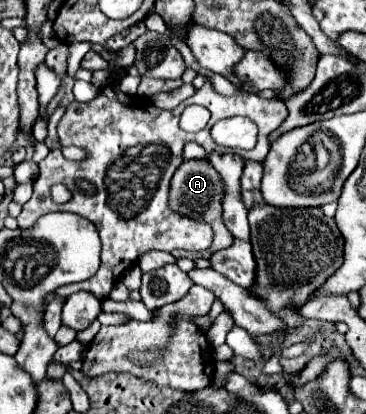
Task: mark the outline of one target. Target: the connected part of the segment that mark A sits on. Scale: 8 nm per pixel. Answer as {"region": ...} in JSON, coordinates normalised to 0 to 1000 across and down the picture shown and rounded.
{"region":[[[508,386],[497,391],[497,401],[475,415],[470,425],[470,444],[464,444],[464,498],[470,507],[481,507],[486,517],[503,522],[536,522],[536,527],[563,527],[563,536],[579,546],[585,560],[585,585],[568,604],[557,609],[503,609],[500,601],[475,601],[467,614],[481,623],[574,623],[585,609],[623,599],[639,580],[623,560],[623,551],[612,546],[607,531],[607,478],[612,478],[612,440],[601,440],[601,420],[590,415],[590,406],[563,386]]]}

